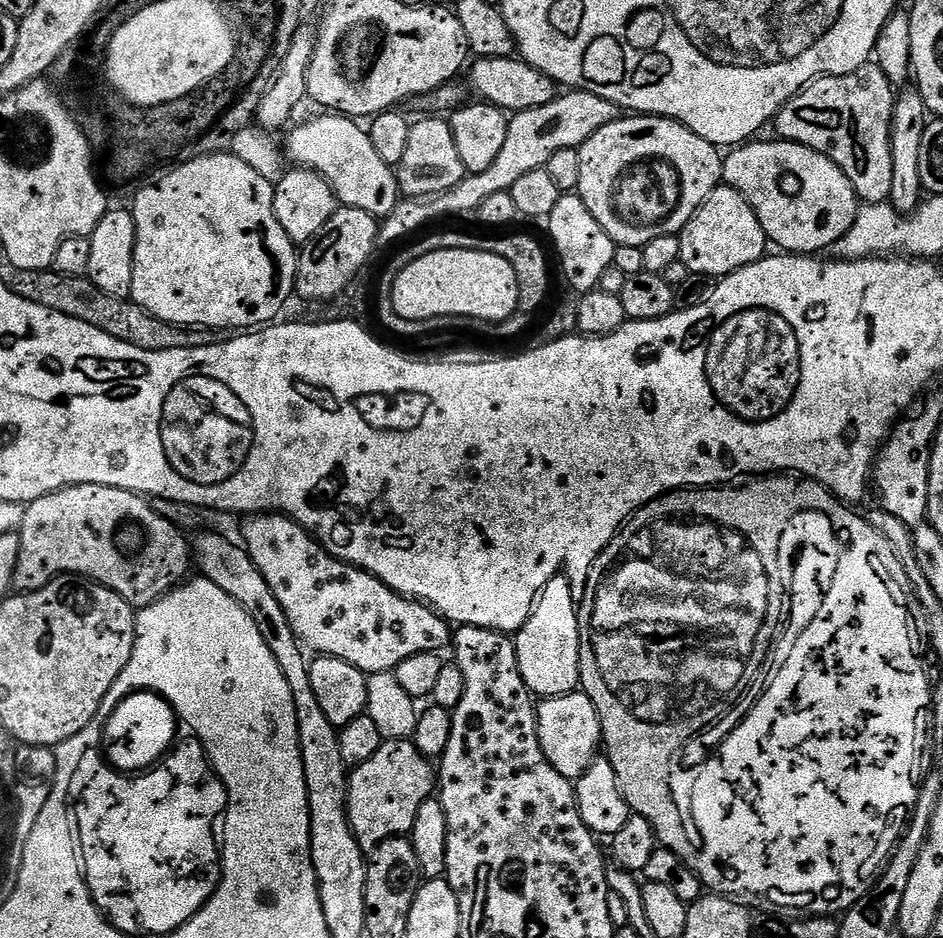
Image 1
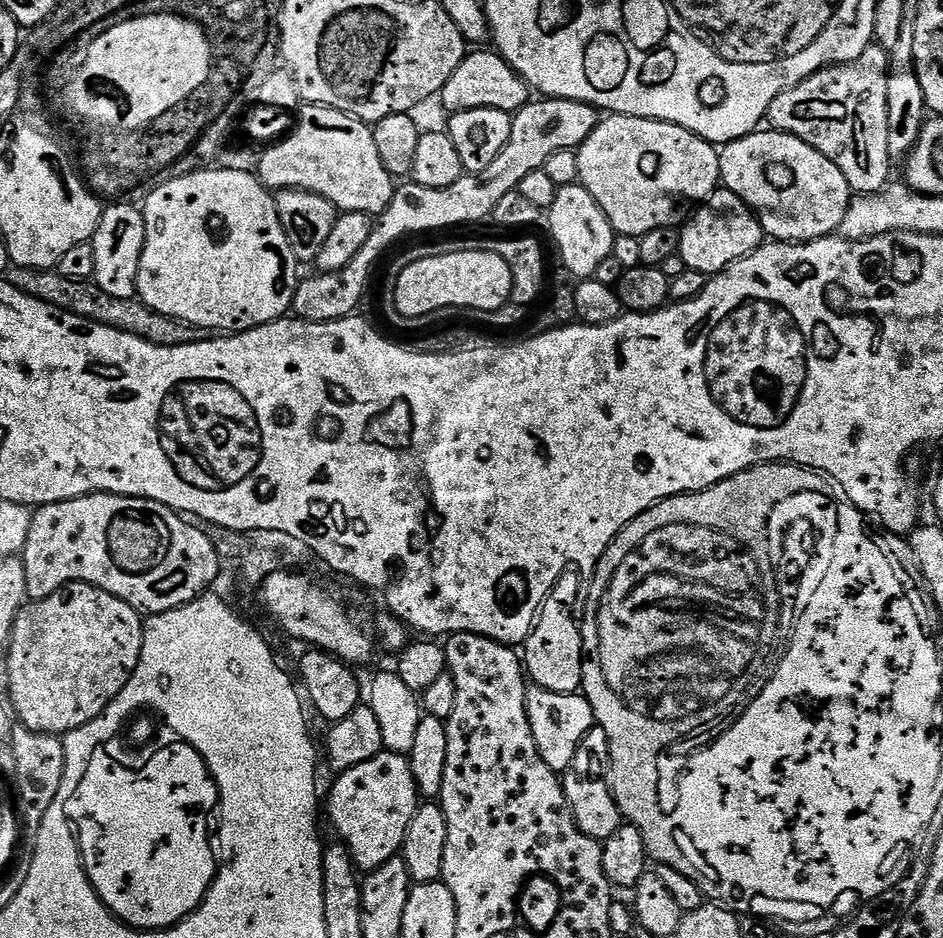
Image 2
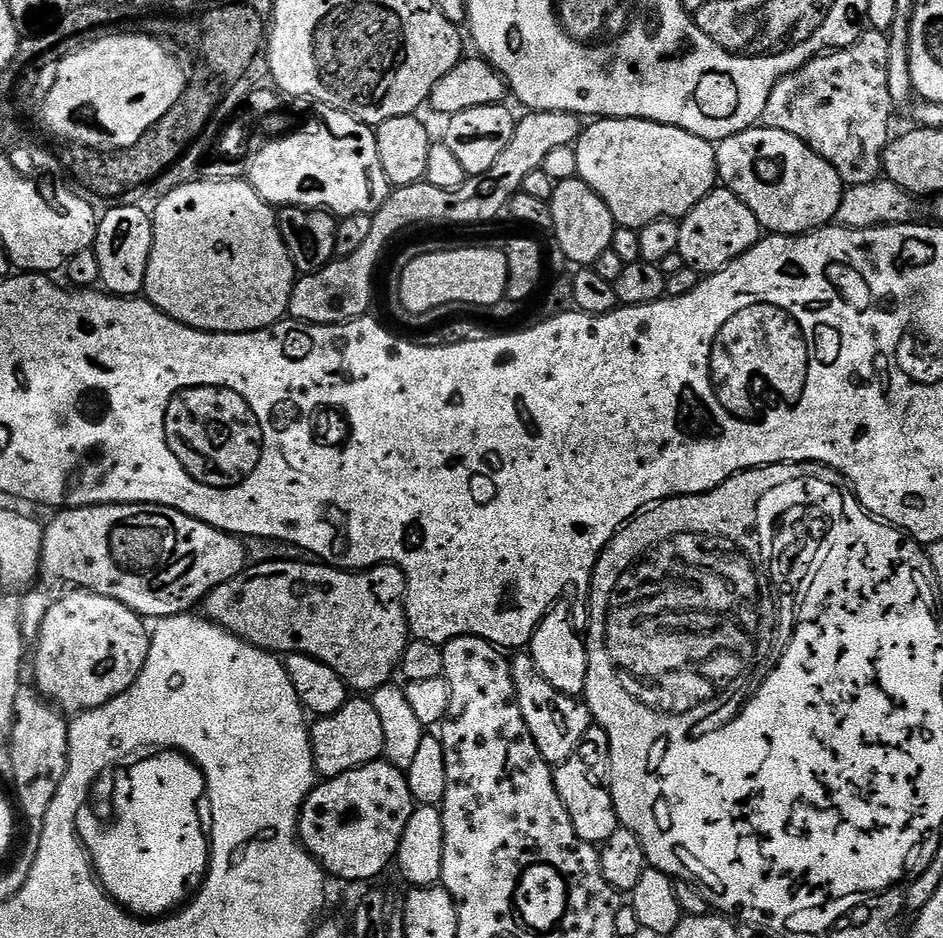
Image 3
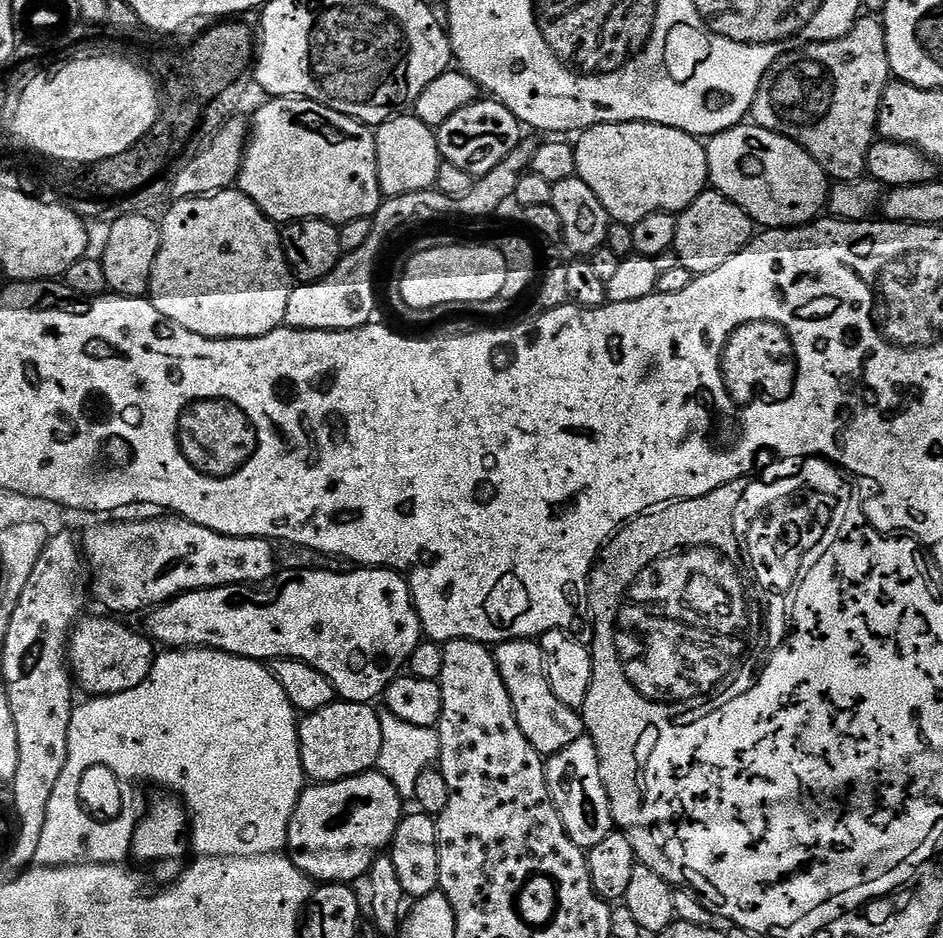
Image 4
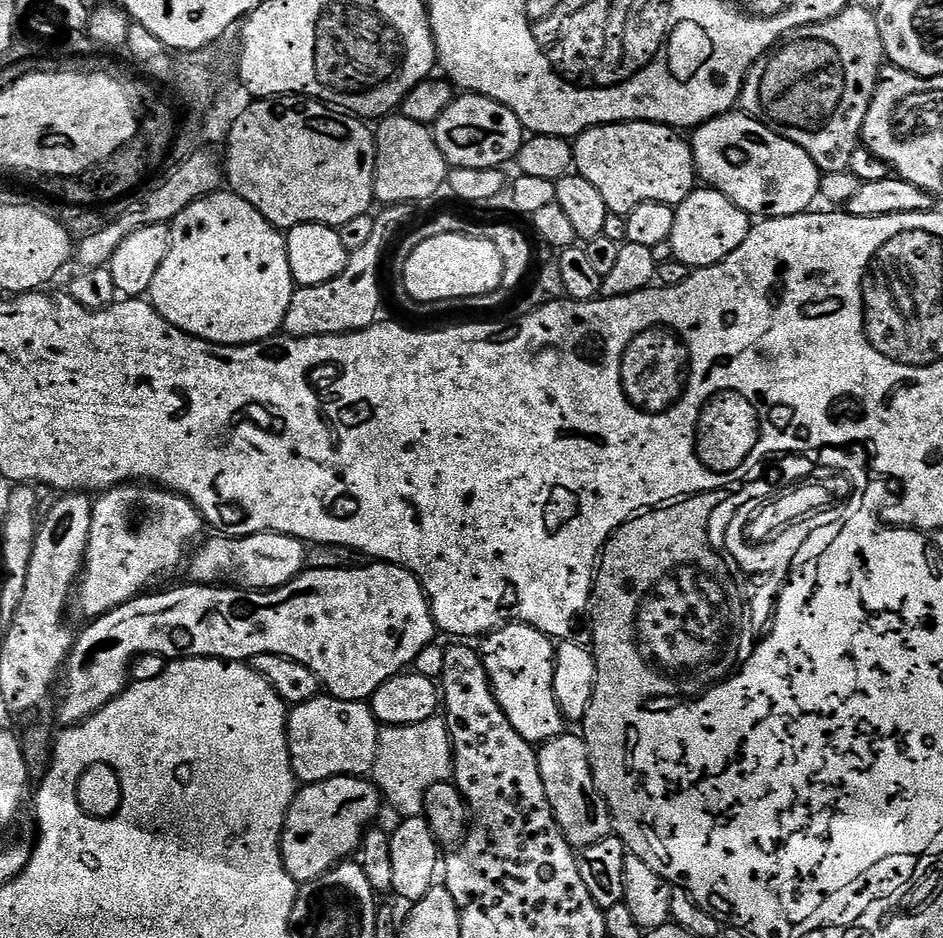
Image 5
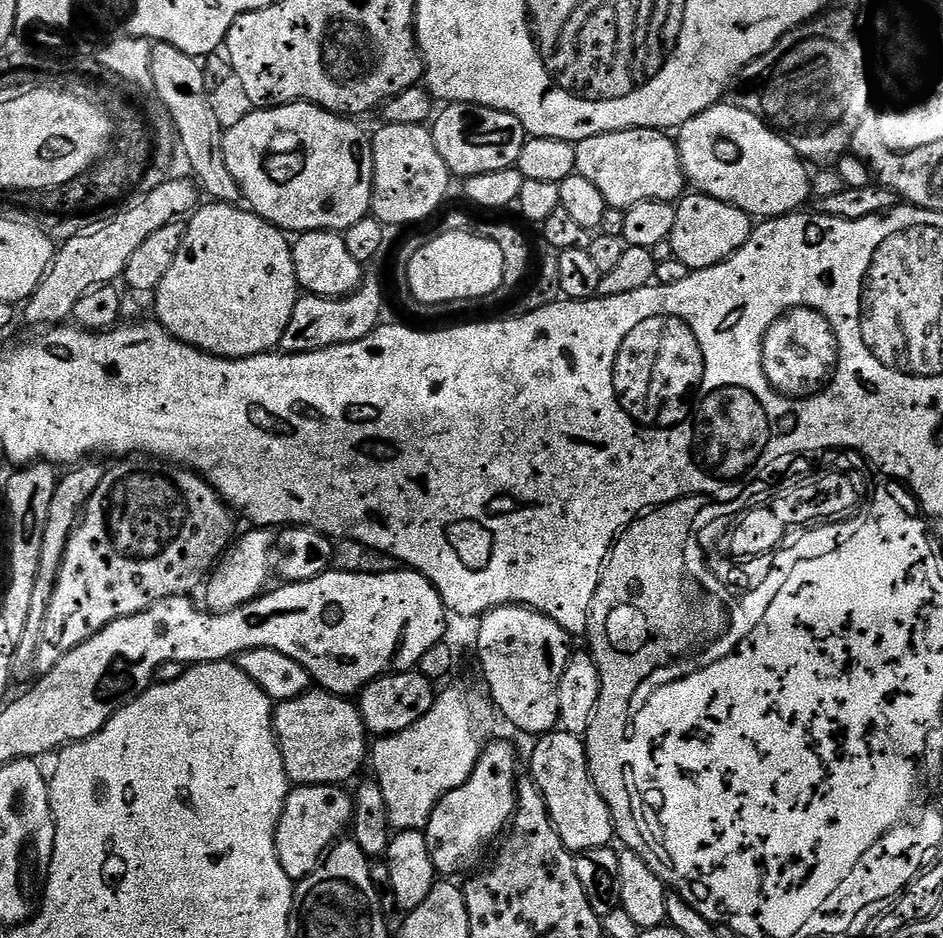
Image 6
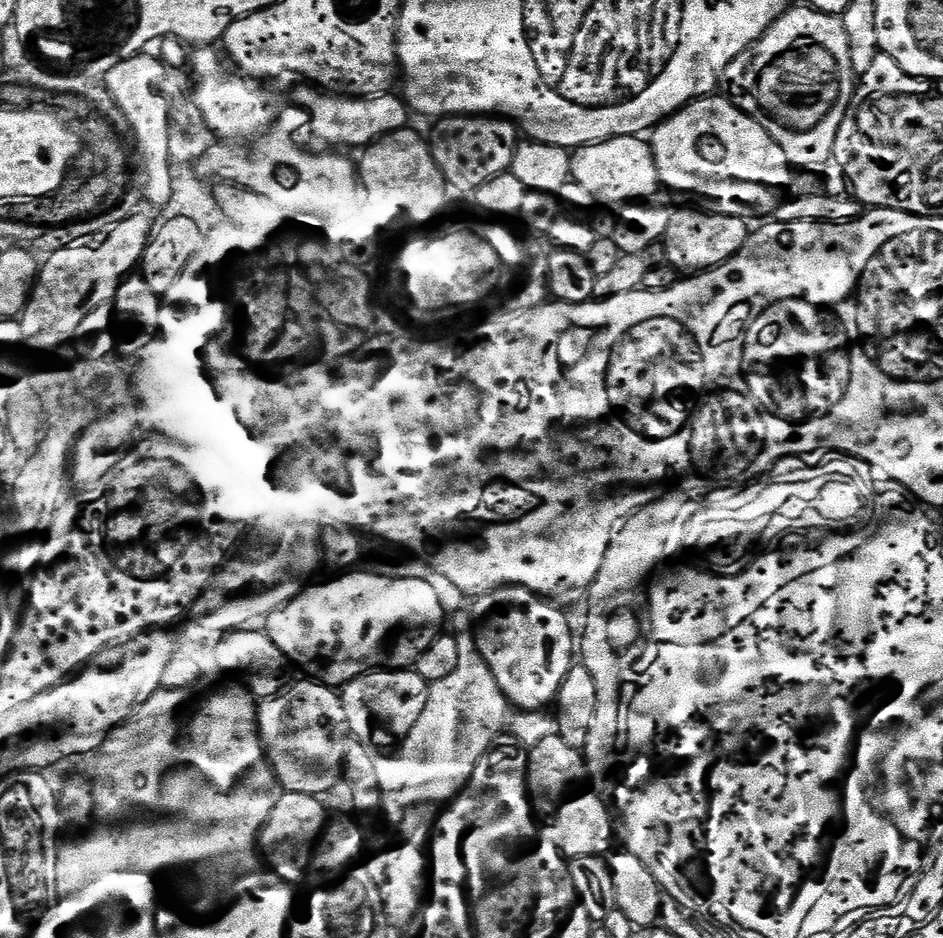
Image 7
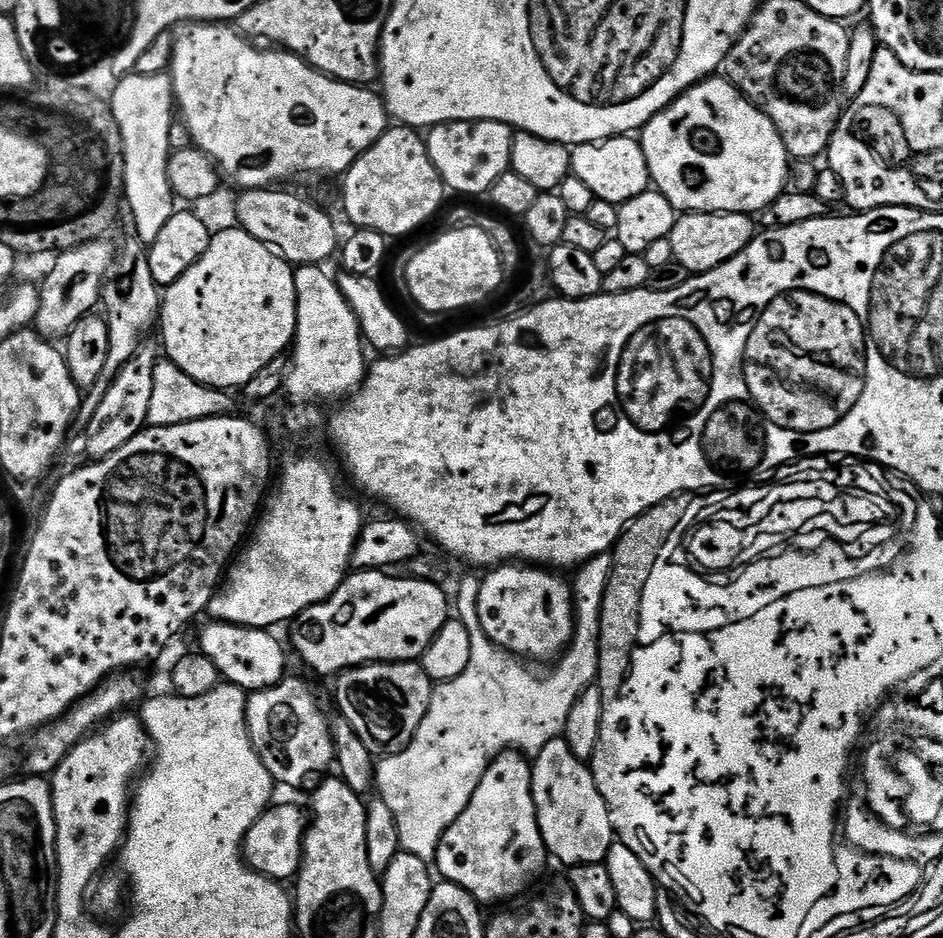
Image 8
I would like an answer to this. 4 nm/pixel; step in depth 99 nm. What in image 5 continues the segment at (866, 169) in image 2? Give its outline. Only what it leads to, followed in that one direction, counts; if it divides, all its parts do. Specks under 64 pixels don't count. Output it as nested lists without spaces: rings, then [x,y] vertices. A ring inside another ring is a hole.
[[[856,2],[842,14],[822,24],[811,24],[808,28],[799,29],[798,35],[789,39],[771,58],[757,60],[752,69],[748,71],[748,77],[744,80],[744,89],[740,92],[738,104],[742,109],[743,115],[752,116],[758,122],[762,122],[774,134],[794,142],[794,146],[802,146],[802,150],[806,150],[806,154],[810,154],[810,158],[814,158],[814,162],[820,167],[821,173],[847,172],[852,167],[854,150],[861,147],[862,133],[864,131],[864,123],[866,122],[866,110],[870,110],[870,102],[874,98],[876,83],[880,80],[880,70],[885,67],[885,64],[884,43],[880,33],[880,24],[876,20],[876,12],[873,9],[865,8],[863,3]]]

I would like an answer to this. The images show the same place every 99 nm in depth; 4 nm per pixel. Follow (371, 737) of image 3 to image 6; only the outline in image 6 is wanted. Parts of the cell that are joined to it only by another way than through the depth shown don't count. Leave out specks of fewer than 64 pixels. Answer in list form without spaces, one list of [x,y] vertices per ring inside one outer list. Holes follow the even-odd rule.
[[[309,690],[293,700],[282,700],[275,705],[272,728],[286,766],[286,774],[293,785],[331,784],[347,785],[347,780],[359,770],[370,756],[370,733],[364,727],[360,709],[351,699],[336,696],[333,692]]]

